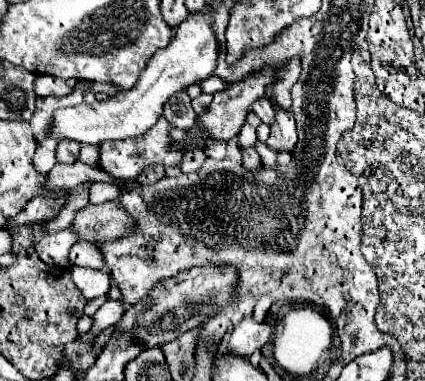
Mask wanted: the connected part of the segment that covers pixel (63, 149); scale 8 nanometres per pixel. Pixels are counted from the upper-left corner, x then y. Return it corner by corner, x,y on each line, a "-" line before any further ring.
58,143
56,161
72,165
78,161
78,151
80,151
80,143

